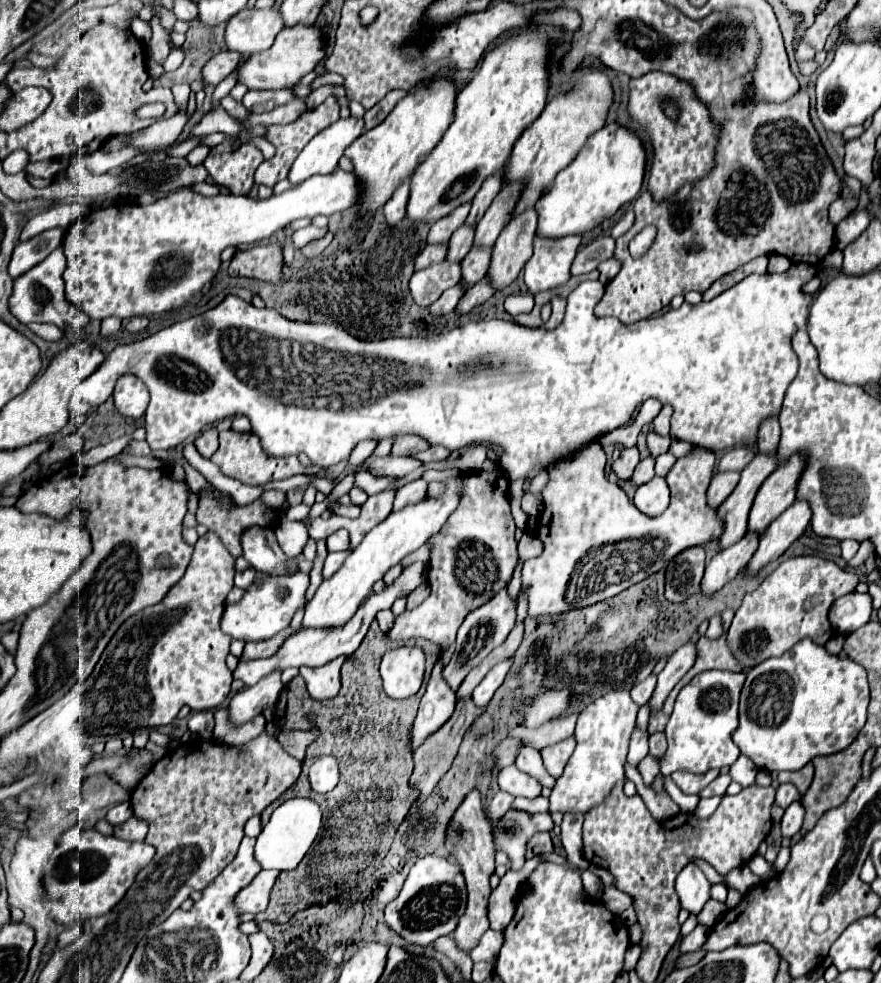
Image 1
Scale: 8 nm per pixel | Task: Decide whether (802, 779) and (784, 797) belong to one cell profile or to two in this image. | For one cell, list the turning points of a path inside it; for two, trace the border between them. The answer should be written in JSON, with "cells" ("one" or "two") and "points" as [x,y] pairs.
{"cells":"two","points":[[778,785],[788,783],[794,784],[797,787],[797,790],[799,790],[799,792],[802,795]]}

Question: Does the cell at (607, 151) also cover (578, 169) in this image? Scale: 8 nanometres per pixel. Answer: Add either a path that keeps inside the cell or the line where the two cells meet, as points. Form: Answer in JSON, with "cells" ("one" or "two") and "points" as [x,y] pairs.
{"cells":"one","points":[[597,165]]}

